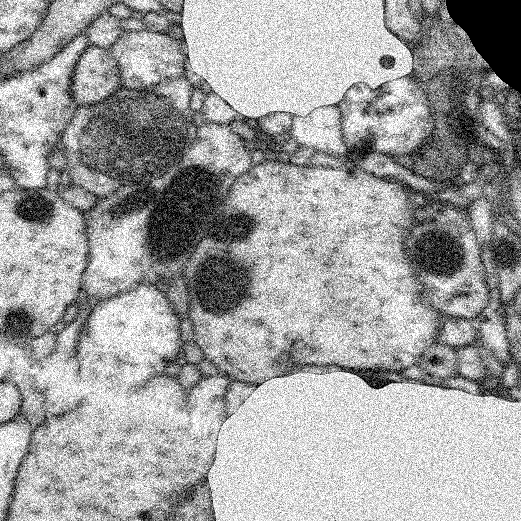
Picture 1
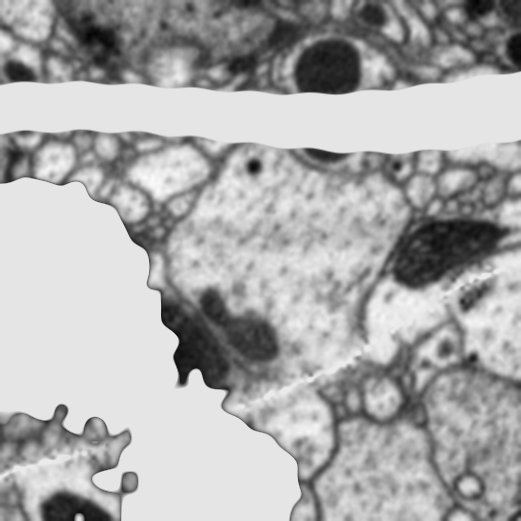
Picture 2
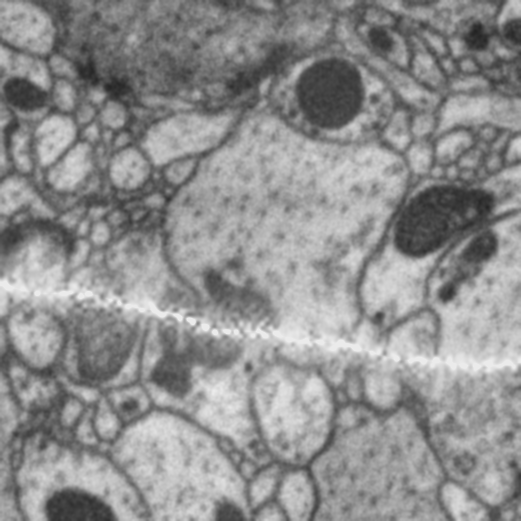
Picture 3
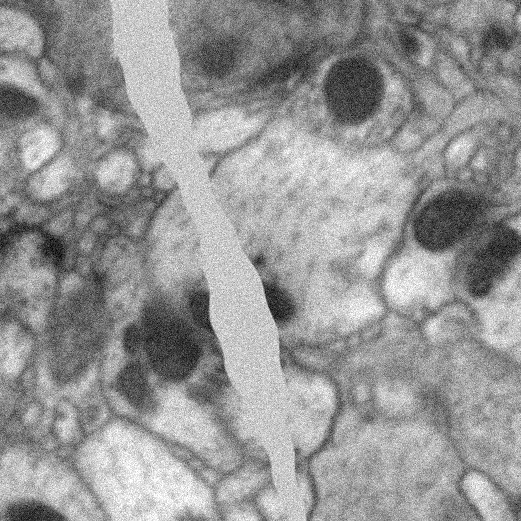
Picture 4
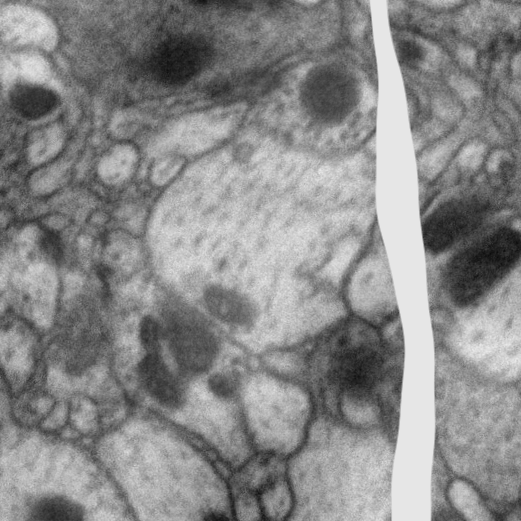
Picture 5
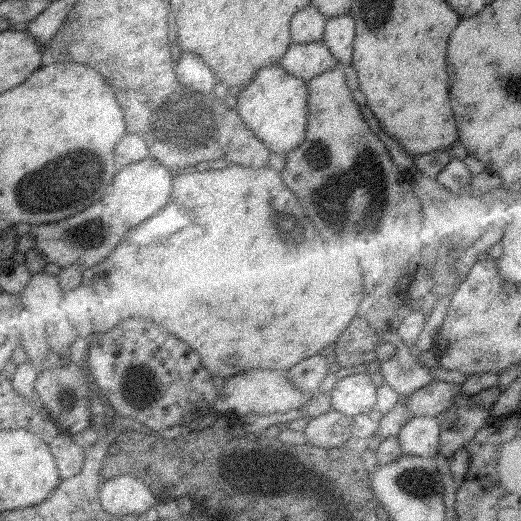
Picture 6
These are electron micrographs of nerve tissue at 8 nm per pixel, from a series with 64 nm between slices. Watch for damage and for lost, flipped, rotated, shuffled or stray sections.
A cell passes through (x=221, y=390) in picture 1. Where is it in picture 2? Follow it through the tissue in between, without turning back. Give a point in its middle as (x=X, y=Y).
(x=382, y=399)

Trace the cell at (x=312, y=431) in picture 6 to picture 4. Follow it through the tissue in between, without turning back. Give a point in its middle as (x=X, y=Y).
(x=107, y=123)

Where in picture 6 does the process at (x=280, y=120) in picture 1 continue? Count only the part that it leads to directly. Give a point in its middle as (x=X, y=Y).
(x=353, y=396)

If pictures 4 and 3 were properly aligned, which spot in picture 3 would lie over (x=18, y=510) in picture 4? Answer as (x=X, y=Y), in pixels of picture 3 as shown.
(x=64, y=502)

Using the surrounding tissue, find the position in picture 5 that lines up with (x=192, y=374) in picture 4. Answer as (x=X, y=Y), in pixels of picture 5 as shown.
(x=214, y=365)

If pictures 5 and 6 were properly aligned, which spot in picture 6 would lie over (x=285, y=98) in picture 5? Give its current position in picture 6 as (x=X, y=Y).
(x=181, y=398)

